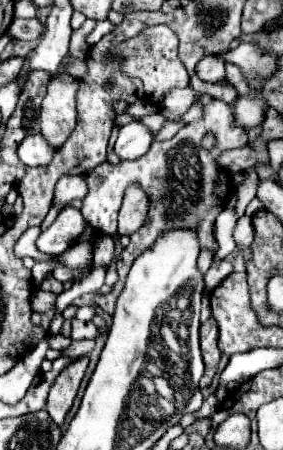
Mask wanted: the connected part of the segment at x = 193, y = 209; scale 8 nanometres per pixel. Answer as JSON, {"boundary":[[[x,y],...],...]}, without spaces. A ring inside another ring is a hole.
{"boundary":[[[213,99],[207,105],[203,105],[201,119],[183,125],[177,131],[177,135],[169,141],[153,141],[151,149],[143,157],[133,159],[133,161],[119,161],[117,165],[109,165],[103,161],[99,167],[95,167],[95,171],[87,171],[89,191],[83,199],[81,213],[83,213],[85,221],[101,233],[111,235],[117,231],[117,213],[119,213],[127,185],[139,183],[145,189],[145,193],[149,195],[147,219],[143,223],[143,227],[131,235],[131,243],[123,249],[123,253],[117,259],[117,273],[119,273],[117,285],[105,295],[103,293],[95,295],[95,305],[99,309],[103,309],[107,313],[115,311],[115,301],[123,289],[123,281],[127,279],[127,271],[131,269],[131,263],[135,261],[135,257],[141,255],[141,251],[149,249],[163,231],[169,231],[171,227],[195,227],[199,231],[199,241],[201,241],[203,249],[217,247],[215,239],[211,237],[211,221],[215,221],[215,217],[221,213],[223,199],[221,199],[221,191],[219,191],[221,167],[215,163],[215,159],[221,151],[227,151],[233,147],[243,147],[249,143],[247,131],[233,127],[231,123],[233,123],[231,107],[223,101]],[[207,133],[213,133],[213,137],[215,137],[215,145],[211,149],[201,147],[201,139]]]}

